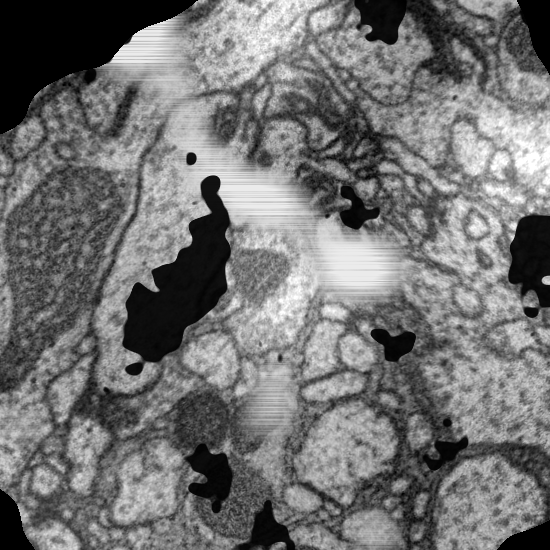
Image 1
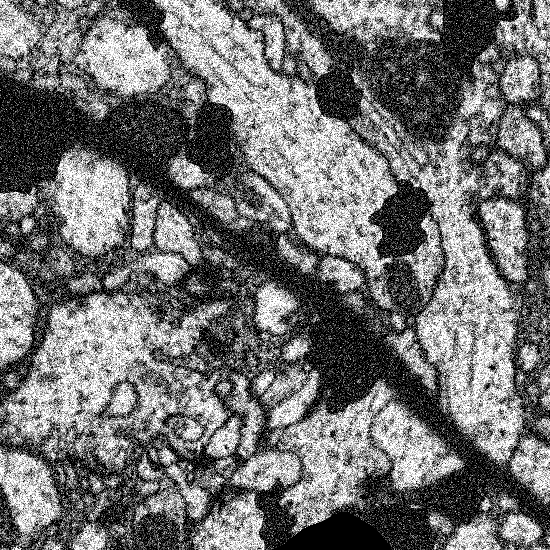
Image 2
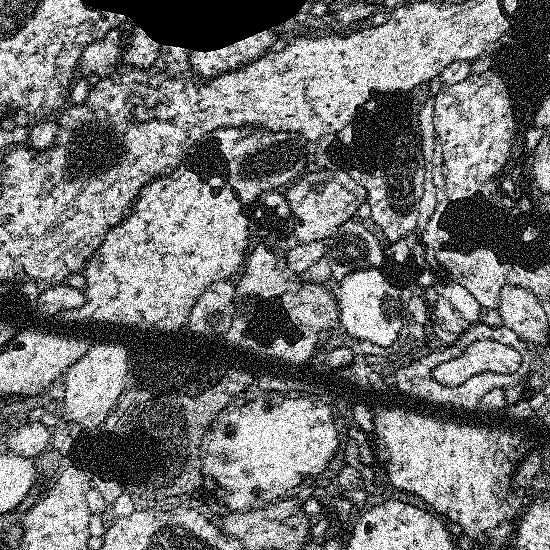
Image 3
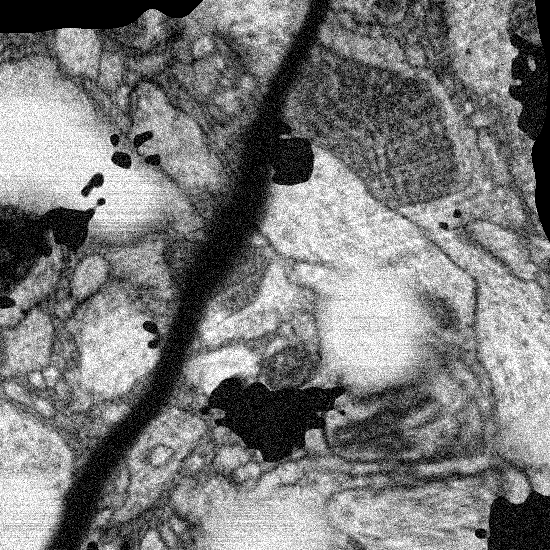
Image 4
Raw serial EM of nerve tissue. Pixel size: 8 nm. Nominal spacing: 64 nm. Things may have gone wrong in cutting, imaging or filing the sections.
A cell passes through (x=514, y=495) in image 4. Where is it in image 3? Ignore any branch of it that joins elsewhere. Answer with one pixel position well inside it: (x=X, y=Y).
(x=454, y=71)

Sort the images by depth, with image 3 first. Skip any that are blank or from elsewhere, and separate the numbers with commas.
3, 2, 1, 4

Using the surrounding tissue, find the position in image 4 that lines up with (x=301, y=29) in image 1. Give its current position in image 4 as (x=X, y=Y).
(x=517, y=456)

